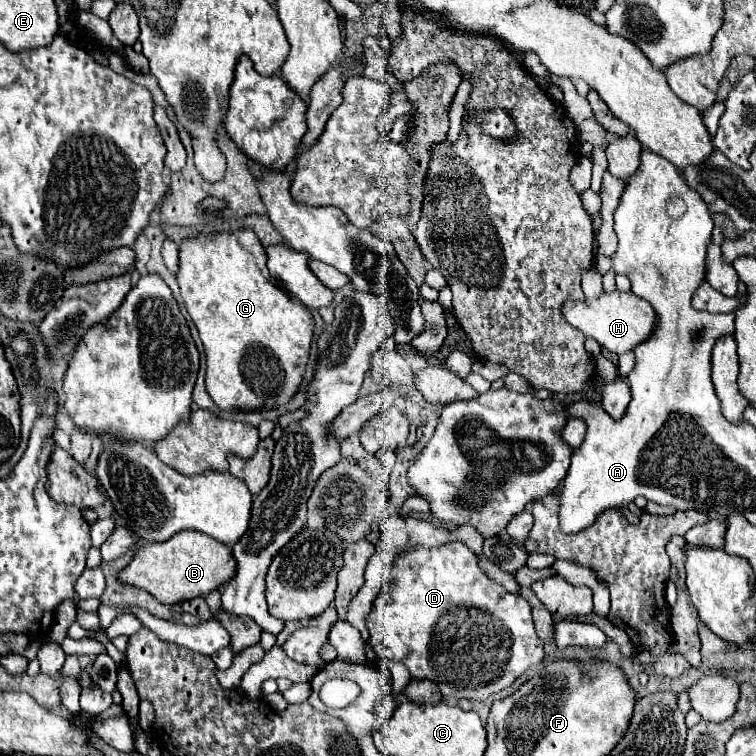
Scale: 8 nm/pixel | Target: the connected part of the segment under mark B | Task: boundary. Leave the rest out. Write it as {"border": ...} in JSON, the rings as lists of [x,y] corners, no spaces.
{"border":[[[182,531],[164,543],[142,543],[134,561],[120,571],[120,581],[148,591],[164,605],[174,605],[184,599],[206,597],[222,585],[230,583],[236,573],[232,551],[200,531]]]}

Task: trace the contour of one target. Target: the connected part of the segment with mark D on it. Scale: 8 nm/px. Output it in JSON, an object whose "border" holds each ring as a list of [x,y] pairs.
{"border":[[[462,541],[436,549],[410,549],[402,553],[390,573],[390,581],[378,593],[366,617],[370,647],[382,659],[400,661],[412,679],[430,679],[440,687],[444,699],[484,701],[508,689],[528,667],[542,663],[544,643],[536,635],[534,617],[524,597],[508,593],[478,565],[478,555]]]}

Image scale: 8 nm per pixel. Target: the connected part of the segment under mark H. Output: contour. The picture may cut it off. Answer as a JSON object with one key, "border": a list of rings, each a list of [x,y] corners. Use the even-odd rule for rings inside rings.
{"border":[[[602,293],[596,301],[578,301],[578,303],[564,303],[564,319],[580,329],[586,337],[596,339],[604,349],[610,353],[622,355],[632,351],[636,345],[644,343],[652,337],[654,327],[658,323],[658,317],[654,315],[654,309],[644,299],[638,299],[634,293]]]}

